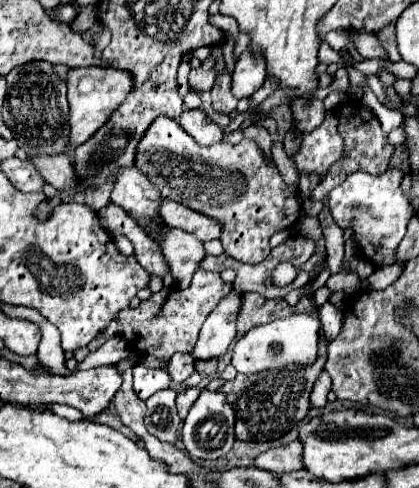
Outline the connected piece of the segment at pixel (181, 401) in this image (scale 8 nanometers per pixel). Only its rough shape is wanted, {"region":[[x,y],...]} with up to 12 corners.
{"region":[[189,387],[177,395],[177,413],[185,421],[197,401],[199,387]]}

